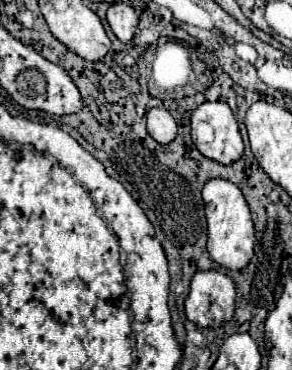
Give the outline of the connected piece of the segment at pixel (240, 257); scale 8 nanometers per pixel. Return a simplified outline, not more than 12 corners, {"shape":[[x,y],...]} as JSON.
{"shape":[[203,187],[207,251],[231,271],[249,265],[255,229],[243,193]]}

